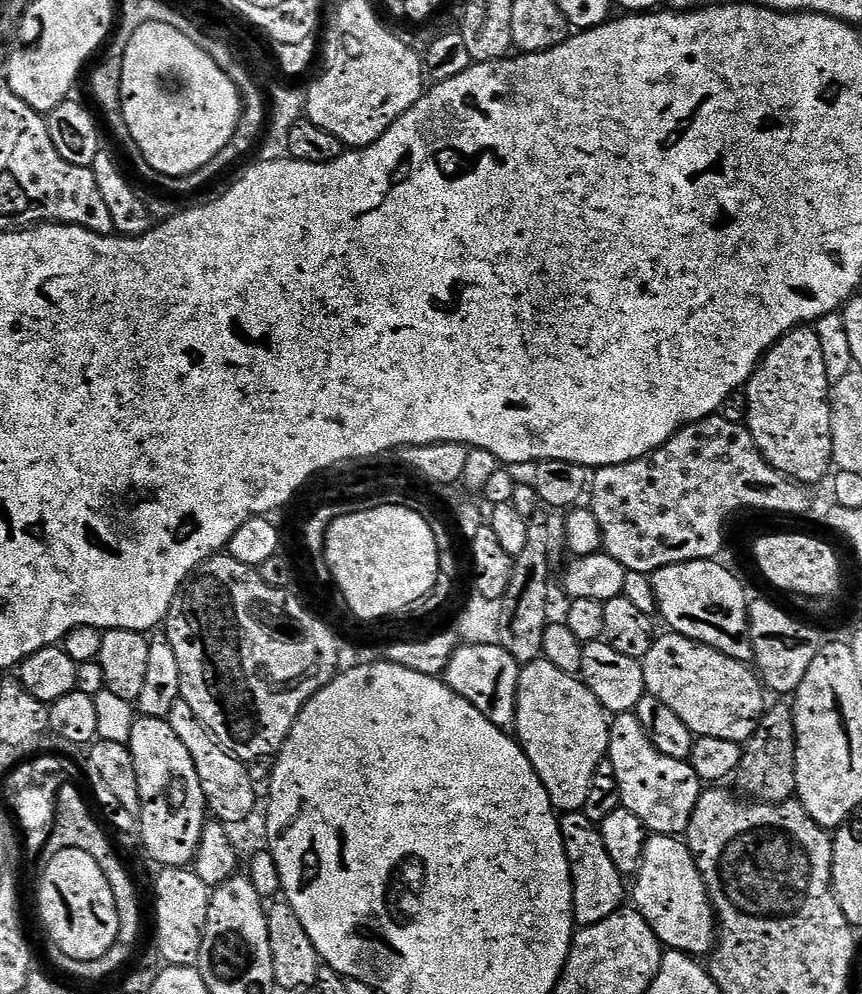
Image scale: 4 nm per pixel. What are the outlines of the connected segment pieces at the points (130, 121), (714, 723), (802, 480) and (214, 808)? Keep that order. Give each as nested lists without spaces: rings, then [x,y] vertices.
[[[147,20],[145,24],[140,24],[138,30],[134,30],[134,38],[126,46],[126,54],[122,58],[122,114],[124,115],[124,126],[130,130],[134,142],[138,142],[138,150],[146,158],[146,162],[156,172],[161,172],[164,176],[189,176],[194,170],[206,166],[210,158],[214,158],[230,142],[234,130],[240,124],[242,115],[242,101],[240,90],[222,70],[220,61],[215,56],[211,56],[204,48],[203,44],[195,44],[181,30],[176,30],[174,26],[166,25],[161,20]]]
[[[675,634],[667,635],[657,635],[656,641],[650,646],[650,654],[646,654],[642,661],[647,695],[658,698],[658,702],[666,702],[666,706],[670,706],[670,710],[674,710],[674,714],[678,714],[678,718],[682,718],[682,722],[686,722],[686,726],[690,726],[696,736],[741,742],[751,739],[766,711],[766,689],[759,675],[745,661],[730,658],[697,640]]]
[[[812,326],[787,332],[764,355],[746,385],[746,426],[758,450],[774,470],[798,484],[813,486],[820,480],[820,467],[833,463],[829,389],[821,343]]]
[[[180,699],[174,710],[170,710],[167,721],[174,734],[182,738],[182,746],[190,750],[190,758],[194,758],[194,770],[198,770],[198,782],[202,782],[202,794],[207,811],[211,815],[213,812],[216,815],[213,817],[223,825],[249,818],[258,795],[256,784],[248,773],[249,765],[231,752],[227,752],[184,700]]]

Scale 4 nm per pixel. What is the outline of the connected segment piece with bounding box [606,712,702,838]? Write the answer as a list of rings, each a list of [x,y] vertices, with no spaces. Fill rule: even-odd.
[[[632,712],[611,717],[606,759],[613,764],[617,776],[619,803],[634,813],[649,833],[677,838],[687,833],[694,823],[694,806],[698,806],[702,791],[702,782],[689,761],[666,758],[666,754],[659,752]]]

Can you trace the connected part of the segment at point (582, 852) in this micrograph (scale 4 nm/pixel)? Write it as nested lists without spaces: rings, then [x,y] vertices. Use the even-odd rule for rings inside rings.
[[[581,810],[560,816],[560,829],[572,875],[572,914],[580,928],[589,928],[610,918],[610,914],[617,912],[626,900],[625,877],[620,875],[618,866],[614,866],[610,854],[606,854],[597,821],[592,821],[586,813]]]

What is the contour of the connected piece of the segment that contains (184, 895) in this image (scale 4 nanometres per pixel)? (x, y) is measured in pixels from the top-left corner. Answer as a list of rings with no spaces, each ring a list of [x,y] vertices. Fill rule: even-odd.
[[[191,867],[186,868],[165,868],[159,869],[160,877],[156,880],[156,948],[160,956],[168,966],[186,968],[195,965],[200,959],[202,950],[202,938],[206,930],[206,918],[210,910],[212,897],[210,889],[202,878]]]

